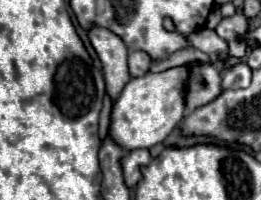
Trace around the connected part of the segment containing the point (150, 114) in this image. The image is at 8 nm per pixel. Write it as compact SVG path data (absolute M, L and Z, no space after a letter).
M162 71L132 77L112 103L108 137L124 151L148 149L156 143L162 143L184 117L182 87L178 87L178 83L182 83L182 71Z

